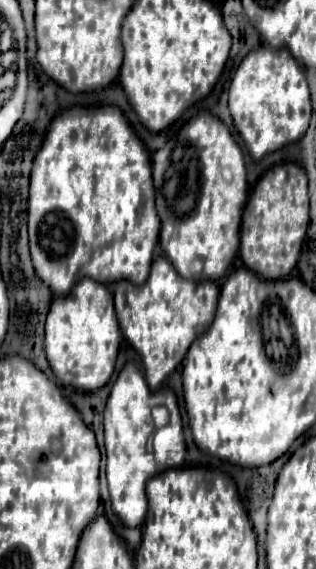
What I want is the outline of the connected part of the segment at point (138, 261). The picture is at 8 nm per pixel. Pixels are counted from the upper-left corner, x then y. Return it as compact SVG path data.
M72 107L60 113L50 123L30 177L28 235L36 275L56 297L68 295L78 279L84 277L104 285L122 279L136 285L144 283L158 245L158 231L160 219L154 205L150 155L130 129L124 115L116 107L98 107L92 111Z

